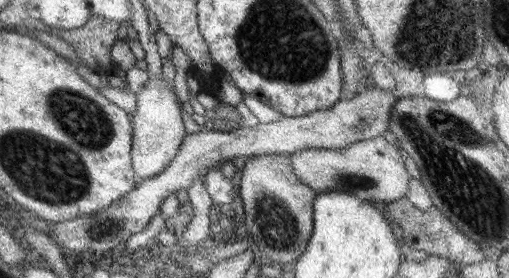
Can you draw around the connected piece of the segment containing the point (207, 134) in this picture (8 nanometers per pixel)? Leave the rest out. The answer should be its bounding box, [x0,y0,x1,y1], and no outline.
[45,87,401,257]

